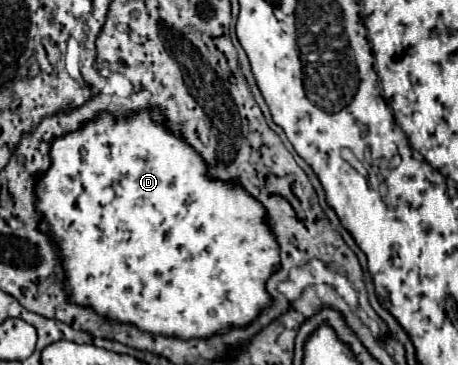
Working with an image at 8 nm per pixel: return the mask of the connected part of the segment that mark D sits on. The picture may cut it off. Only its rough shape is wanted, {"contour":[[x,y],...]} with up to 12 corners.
{"contour":[[161,125],[53,139],[73,305],[209,339],[271,305],[265,207]]}

